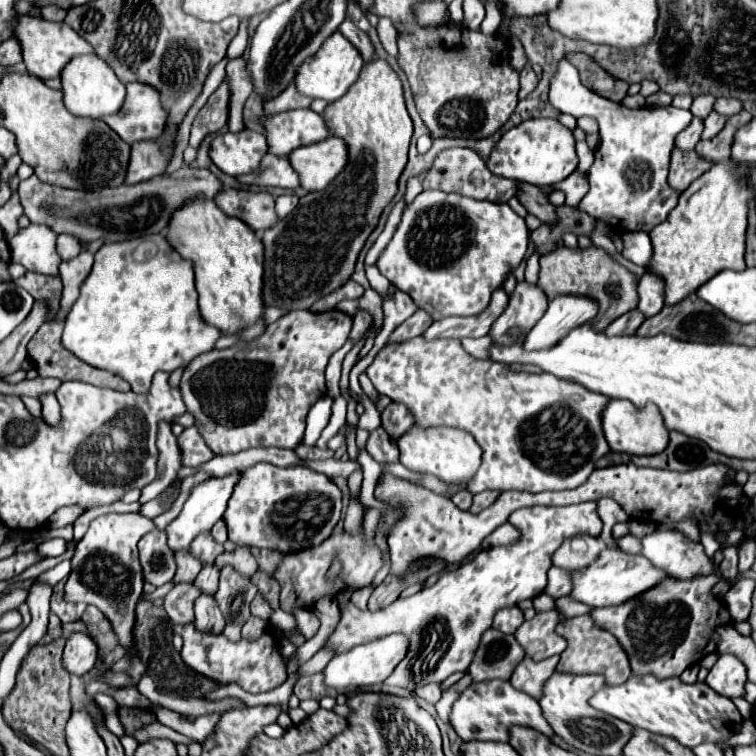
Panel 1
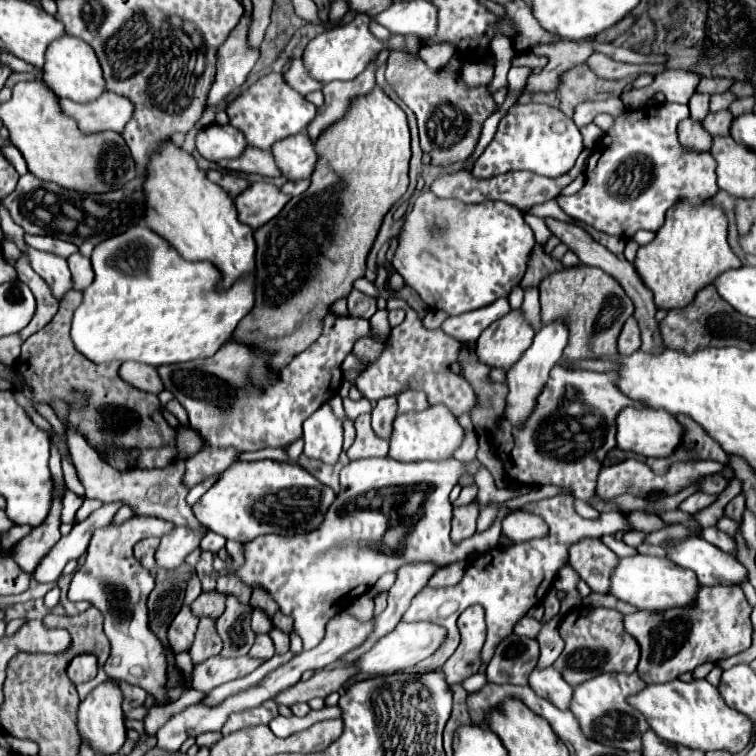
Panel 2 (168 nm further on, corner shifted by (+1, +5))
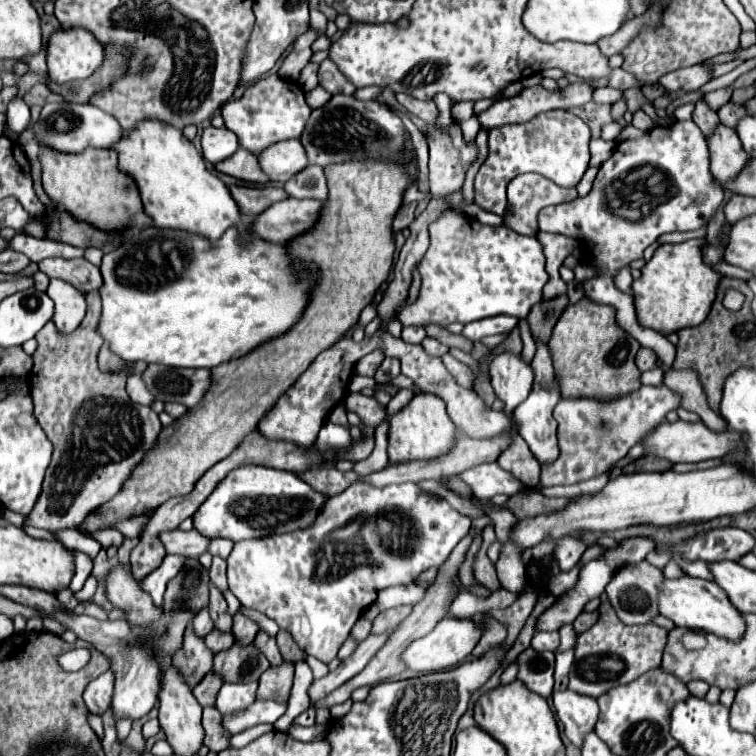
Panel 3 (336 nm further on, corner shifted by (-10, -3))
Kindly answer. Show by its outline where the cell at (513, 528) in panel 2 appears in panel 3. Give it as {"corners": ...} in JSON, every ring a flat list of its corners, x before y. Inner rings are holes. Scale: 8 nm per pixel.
{"corners":[[563,537,563,539,557,539,553,543,557,545,555,557,557,557,561,571,569,571,573,565,577,565,577,561,581,559,581,555,587,549,587,545,575,537]]}

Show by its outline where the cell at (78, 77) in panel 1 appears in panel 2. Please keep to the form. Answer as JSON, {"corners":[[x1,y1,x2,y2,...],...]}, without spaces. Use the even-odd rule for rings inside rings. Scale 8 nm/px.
{"corners":[[64,35,64,39,52,41,52,47,48,47,48,63,44,65,42,79,52,87,52,91,58,97,70,99,76,103,90,103,90,101,96,101,102,93,106,93,106,81,96,53,88,43,70,35]]}

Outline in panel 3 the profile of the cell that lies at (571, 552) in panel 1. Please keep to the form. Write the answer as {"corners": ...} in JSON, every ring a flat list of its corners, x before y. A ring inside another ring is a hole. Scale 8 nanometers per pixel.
{"corners":[[643,561,643,563,637,563,637,567,619,569,619,575,615,575,615,579,611,579,605,593,609,595,609,601,611,601,617,617,625,625,647,625,659,615,659,607,657,607,659,605,659,585,663,583,663,579,665,579,665,575,661,569]]}

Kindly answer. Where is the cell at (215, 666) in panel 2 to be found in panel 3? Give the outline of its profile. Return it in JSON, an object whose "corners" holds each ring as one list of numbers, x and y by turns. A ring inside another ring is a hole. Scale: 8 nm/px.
{"corners":[[223,683,215,707,221,715,243,711,255,701,255,691,257,683]]}

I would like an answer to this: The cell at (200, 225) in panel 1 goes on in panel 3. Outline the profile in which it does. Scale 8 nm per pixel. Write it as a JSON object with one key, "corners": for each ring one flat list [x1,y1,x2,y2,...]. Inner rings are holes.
{"corners":[[143,119,133,129,123,131,123,137,111,149,119,155,119,171,135,179,143,209,157,227,195,231,207,239,219,239,231,225,243,231,241,213,229,189,207,169,201,153,177,127,157,119]]}

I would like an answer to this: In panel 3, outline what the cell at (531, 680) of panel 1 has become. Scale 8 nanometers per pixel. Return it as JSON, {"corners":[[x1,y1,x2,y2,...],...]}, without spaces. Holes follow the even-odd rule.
{"corners":[[555,691,553,703,557,709,557,717,565,727,565,735,569,741,581,749,587,733,595,729,599,719,599,707,593,697,583,697,573,691]]}

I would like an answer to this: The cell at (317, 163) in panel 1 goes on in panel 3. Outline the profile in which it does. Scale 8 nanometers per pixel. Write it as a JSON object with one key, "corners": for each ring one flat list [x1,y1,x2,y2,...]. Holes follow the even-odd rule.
{"corners":[[299,139,279,141,261,151,259,165,269,181,285,183,287,179,291,179,291,175,299,173,307,165,307,155]]}

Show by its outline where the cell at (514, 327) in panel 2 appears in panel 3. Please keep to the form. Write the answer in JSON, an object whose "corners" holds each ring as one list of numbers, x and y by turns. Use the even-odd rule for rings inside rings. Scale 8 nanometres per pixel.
{"corners":[[501,353,491,361,491,385,503,403,503,413,511,415,533,389,533,369,521,355]]}

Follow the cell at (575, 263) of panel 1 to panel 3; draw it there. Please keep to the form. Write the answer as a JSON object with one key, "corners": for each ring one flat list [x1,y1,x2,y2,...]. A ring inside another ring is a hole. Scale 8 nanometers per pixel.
{"corners":[[589,299,567,305,549,339,549,351,563,399,587,397,611,401,641,387,641,371,635,365,639,343,629,339,629,335,617,327,613,307,595,305]]}

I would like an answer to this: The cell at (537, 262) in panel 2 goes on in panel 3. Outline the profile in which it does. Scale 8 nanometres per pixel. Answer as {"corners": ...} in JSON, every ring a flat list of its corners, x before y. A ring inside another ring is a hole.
{"corners":[[563,295,553,301,541,301,531,309,531,313,527,315,527,323,529,323,531,335,535,341,541,341,541,343,549,341,551,331,553,331,555,323,559,321,567,303,569,303,569,299,567,299,567,295]]}

